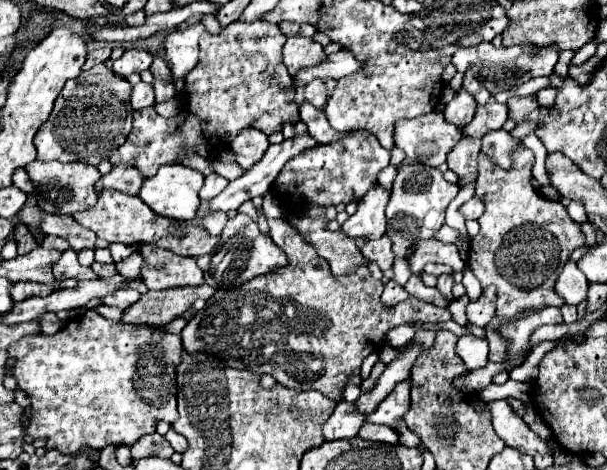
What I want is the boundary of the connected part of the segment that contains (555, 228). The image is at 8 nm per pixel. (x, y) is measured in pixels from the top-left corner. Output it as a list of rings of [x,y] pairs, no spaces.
[[[526,147],[514,153],[512,169],[502,169],[494,165],[484,153],[480,153],[480,159],[478,159],[476,197],[482,199],[486,209],[482,217],[478,219],[480,233],[474,239],[470,239],[466,265],[478,277],[482,287],[490,287],[490,285],[496,287],[496,293],[498,293],[496,315],[500,321],[518,319],[542,307],[562,307],[564,299],[556,295],[554,283],[560,271],[564,269],[566,261],[570,259],[570,253],[578,249],[580,245],[584,245],[584,233],[580,231],[580,225],[570,219],[566,207],[560,201],[544,199],[544,195],[540,195],[540,191],[532,187],[532,181],[530,181],[532,165],[534,165],[534,153]]]

